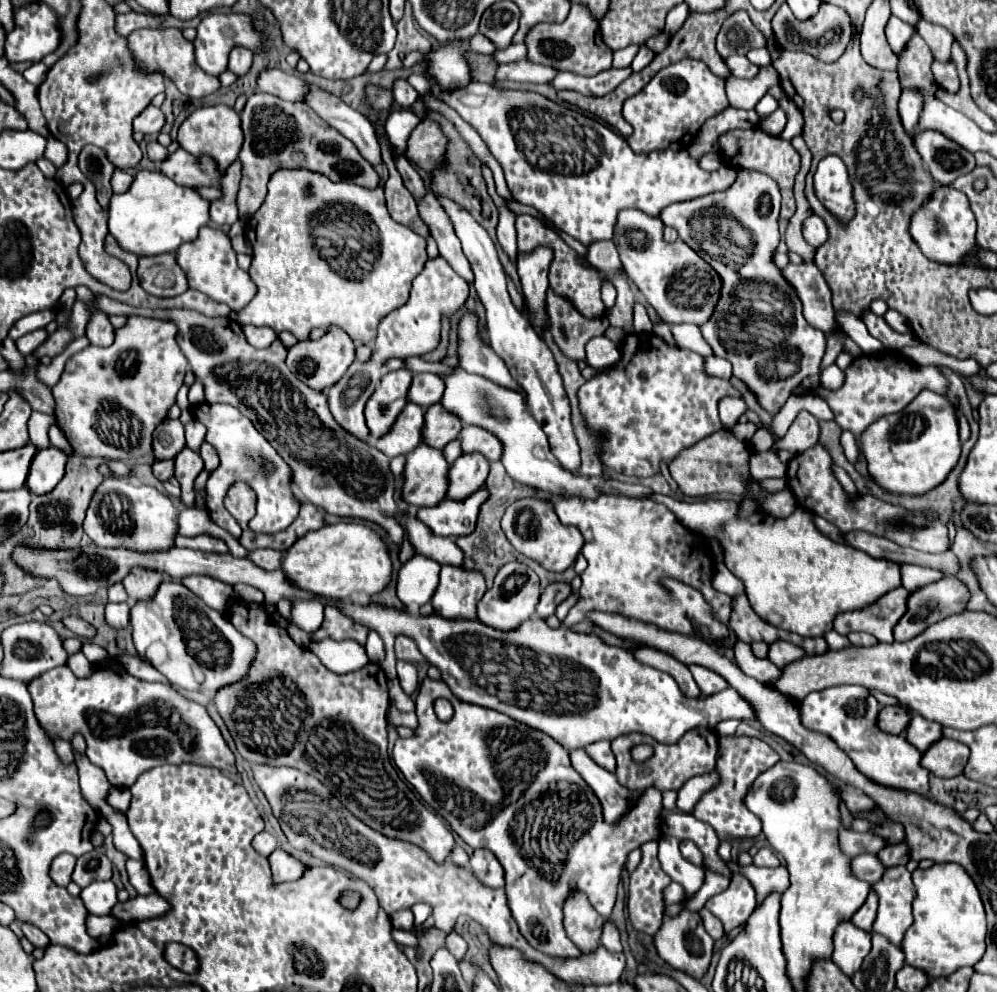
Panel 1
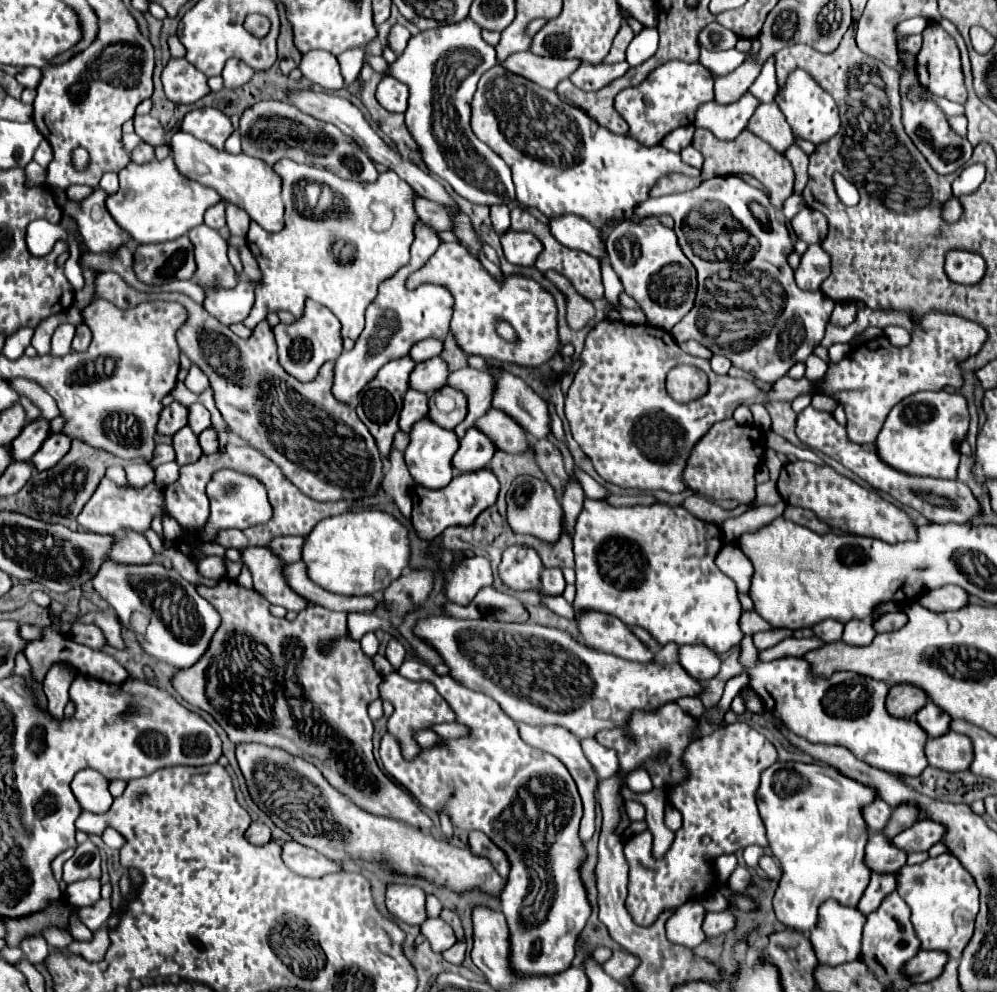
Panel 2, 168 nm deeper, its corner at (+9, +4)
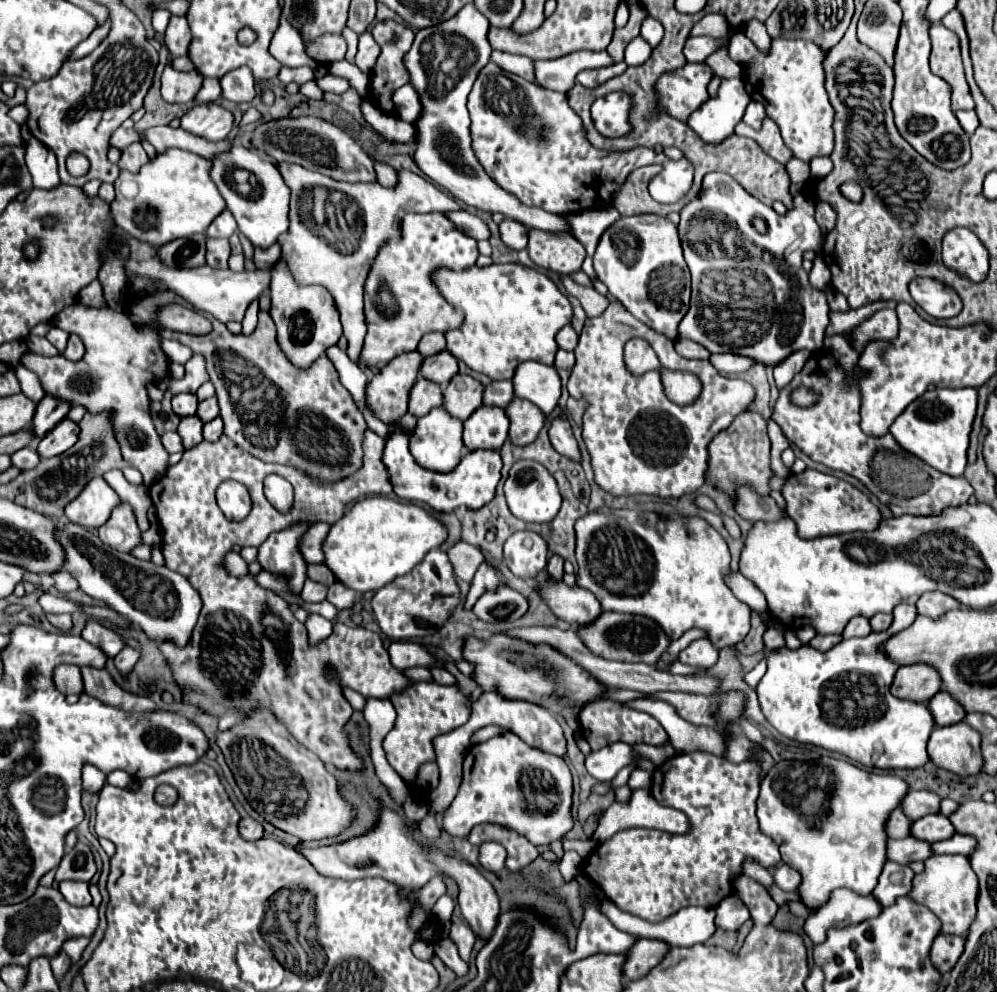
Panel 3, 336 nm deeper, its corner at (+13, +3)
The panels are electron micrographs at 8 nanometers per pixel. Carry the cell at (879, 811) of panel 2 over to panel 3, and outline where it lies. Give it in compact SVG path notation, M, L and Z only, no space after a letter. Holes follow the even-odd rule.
M896 808L890 816L890 820L886 822L886 832L890 832L890 838L906 838L906 836L910 836L912 824L914 822L902 812L902 808Z

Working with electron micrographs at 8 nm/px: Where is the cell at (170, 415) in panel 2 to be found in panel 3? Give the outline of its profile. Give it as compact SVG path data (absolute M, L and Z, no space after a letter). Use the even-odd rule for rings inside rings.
M186 392L186 394L176 394L172 398L172 410L178 414L178 416L192 416L198 408L198 398L196 394L192 392Z

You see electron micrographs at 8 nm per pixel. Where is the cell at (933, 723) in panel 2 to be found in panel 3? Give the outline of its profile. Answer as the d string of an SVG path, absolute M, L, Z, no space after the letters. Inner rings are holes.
M940 690L930 700L930 712L936 720L936 726L950 726L950 724L960 722L966 716L966 710L946 690Z

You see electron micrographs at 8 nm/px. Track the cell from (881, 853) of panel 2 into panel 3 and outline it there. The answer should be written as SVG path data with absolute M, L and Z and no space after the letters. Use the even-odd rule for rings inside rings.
M914 836L906 840L890 840L888 844L888 860L894 860L898 864L910 864L918 860L924 862L930 856L932 856L932 846Z

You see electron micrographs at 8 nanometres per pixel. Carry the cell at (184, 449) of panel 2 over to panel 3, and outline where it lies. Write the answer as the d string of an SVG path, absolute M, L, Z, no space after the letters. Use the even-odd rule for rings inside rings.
M194 414L194 416L184 416L180 420L180 426L178 426L178 434L182 438L182 444L184 448L192 448L194 444L202 442L202 420Z

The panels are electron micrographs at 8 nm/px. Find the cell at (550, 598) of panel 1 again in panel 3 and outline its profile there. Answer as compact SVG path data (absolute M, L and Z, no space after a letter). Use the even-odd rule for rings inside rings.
M554 554L554 556L550 556L550 560L548 560L546 572L550 572L550 576L558 576L558 580L560 580L560 578L562 578L562 574L564 574L562 564L564 564L564 560L562 560L558 554Z

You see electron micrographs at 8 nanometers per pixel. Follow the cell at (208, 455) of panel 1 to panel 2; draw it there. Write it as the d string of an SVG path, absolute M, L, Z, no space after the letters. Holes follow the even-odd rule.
M212 427L206 429L206 431L202 431L198 435L198 441L200 441L200 447L202 447L204 455L210 455L210 453L218 451L218 437L216 437L216 431Z

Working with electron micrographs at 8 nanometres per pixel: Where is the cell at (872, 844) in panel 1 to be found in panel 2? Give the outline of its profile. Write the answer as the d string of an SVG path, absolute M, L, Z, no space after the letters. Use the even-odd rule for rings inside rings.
M914 805L896 807L896 809L892 811L892 815L890 815L890 821L888 821L886 827L882 829L882 833L884 833L888 839L892 839L894 835L898 835L900 831L904 831L906 827L914 825L916 817L918 817L918 809L916 809Z

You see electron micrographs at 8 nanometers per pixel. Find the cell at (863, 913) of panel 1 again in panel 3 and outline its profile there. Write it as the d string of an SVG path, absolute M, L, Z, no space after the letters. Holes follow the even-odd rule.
M890 860L886 862L886 868L882 870L882 876L878 880L878 888L872 894L878 898L878 902L890 906L900 896L906 896L912 890L912 878L914 872L910 870L910 866Z

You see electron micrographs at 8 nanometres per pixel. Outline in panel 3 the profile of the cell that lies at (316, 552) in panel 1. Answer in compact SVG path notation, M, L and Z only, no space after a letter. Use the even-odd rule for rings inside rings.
M370 496L358 500L342 520L332 524L324 544L326 566L342 584L354 588L358 594L378 590L410 572L424 560L428 550L442 546L446 538L448 528L424 506L386 496Z

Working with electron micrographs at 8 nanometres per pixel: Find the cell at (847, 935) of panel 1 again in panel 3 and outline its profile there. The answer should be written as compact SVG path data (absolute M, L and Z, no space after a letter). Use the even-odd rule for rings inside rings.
M848 888L834 890L830 900L818 908L814 916L810 916L804 924L804 932L810 936L814 944L820 944L826 938L826 930L856 924L858 920L874 918L882 912L882 904L872 894L856 894Z

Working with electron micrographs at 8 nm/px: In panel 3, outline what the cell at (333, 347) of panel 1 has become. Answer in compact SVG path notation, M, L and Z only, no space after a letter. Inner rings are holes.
M278 260L272 268L272 308L270 316L278 328L278 344L286 352L292 364L298 368L310 366L318 356L324 354L324 350L338 342L342 336L342 324L340 324L340 312L336 308L336 302L332 294L324 286L300 286L296 284L290 268L284 260Z

